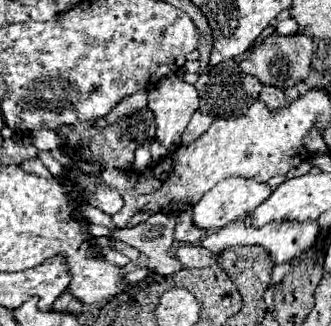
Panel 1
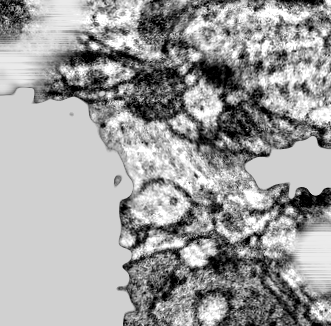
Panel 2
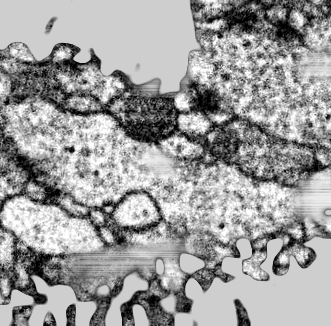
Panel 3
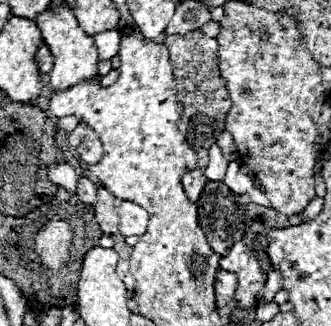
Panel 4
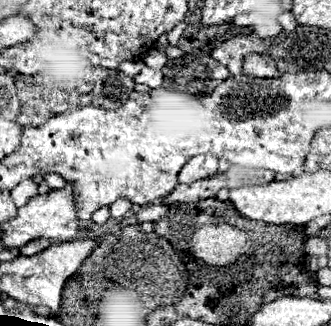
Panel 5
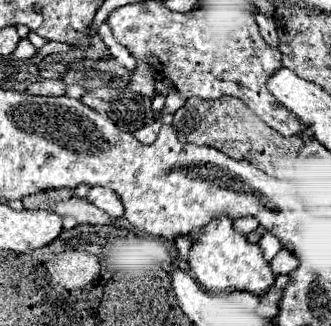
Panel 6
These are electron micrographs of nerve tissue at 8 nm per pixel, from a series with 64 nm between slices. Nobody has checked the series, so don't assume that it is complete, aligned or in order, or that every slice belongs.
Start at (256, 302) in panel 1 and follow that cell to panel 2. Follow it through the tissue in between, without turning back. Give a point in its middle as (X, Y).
(139, 285)

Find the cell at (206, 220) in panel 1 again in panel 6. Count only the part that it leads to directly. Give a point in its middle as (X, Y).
(103, 199)

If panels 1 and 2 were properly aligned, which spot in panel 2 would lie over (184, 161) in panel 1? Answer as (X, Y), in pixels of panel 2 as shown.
(197, 159)

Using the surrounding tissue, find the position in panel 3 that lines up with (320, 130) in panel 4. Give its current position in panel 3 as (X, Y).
(247, 28)

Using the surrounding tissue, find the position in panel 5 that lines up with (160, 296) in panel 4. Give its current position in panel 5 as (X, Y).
(280, 142)

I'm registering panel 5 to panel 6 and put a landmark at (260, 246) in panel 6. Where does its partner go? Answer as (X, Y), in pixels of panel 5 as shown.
(32, 196)

